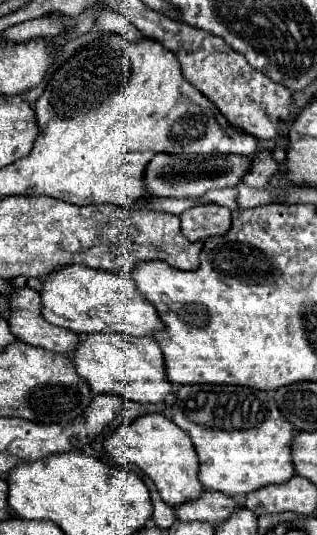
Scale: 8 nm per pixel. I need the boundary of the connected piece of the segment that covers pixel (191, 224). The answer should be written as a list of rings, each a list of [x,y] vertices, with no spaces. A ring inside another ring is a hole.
[[[217,204],[189,208],[181,214],[181,230],[187,240],[197,242],[209,236],[221,236],[231,228],[231,210]]]

